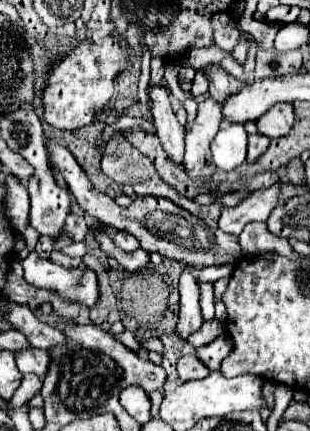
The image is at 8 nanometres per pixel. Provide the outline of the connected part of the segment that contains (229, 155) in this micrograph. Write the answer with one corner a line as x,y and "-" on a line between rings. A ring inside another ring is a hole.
225,124
211,142
211,156
217,168
233,170
245,162
247,132
243,124

